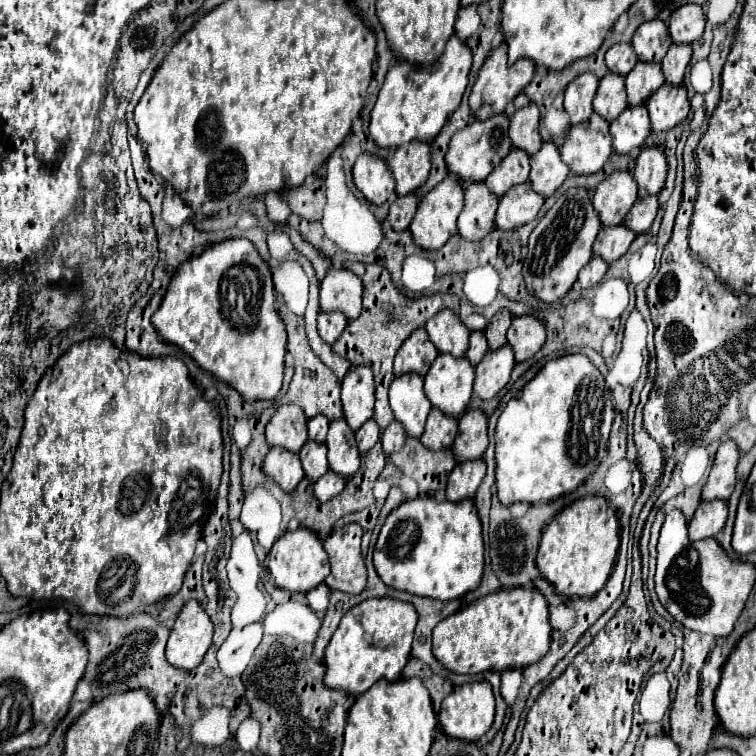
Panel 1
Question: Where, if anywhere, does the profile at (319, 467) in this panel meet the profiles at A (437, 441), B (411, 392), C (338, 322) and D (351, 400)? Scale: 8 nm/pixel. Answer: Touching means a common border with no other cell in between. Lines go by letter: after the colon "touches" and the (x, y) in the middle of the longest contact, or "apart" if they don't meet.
A: apart
B: apart
C: apart
D: apart

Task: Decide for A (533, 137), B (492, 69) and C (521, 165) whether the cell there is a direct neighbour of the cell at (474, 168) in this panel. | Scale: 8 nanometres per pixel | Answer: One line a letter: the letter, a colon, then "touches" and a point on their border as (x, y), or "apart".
A: touches (508, 134)
B: touches (487, 117)
C: touches (498, 164)

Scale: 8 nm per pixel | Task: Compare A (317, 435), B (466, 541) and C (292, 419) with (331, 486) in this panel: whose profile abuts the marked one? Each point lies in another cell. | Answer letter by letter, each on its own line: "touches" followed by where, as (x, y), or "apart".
A: apart
B: apart
C: apart

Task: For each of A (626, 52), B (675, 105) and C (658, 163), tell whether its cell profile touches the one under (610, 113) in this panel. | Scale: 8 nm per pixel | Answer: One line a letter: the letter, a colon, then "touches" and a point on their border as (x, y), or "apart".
A: touches (617, 73)
B: apart
C: apart

